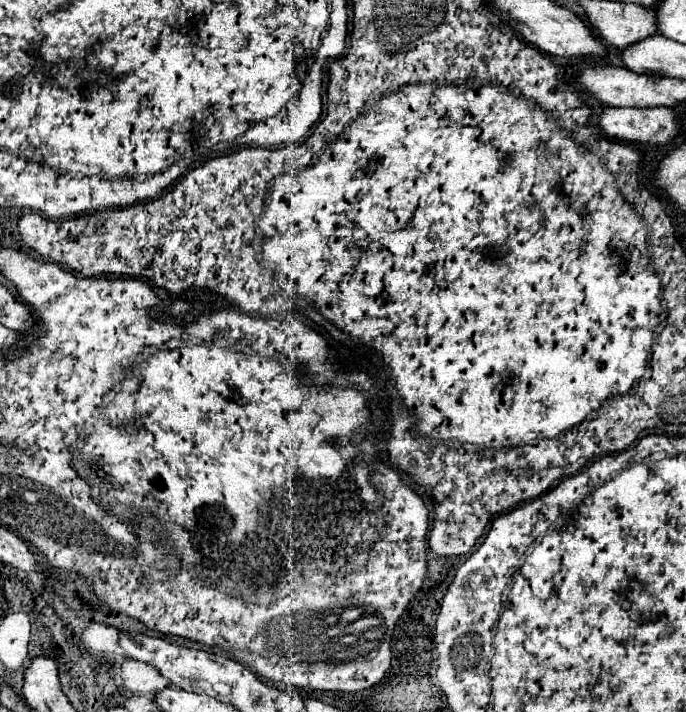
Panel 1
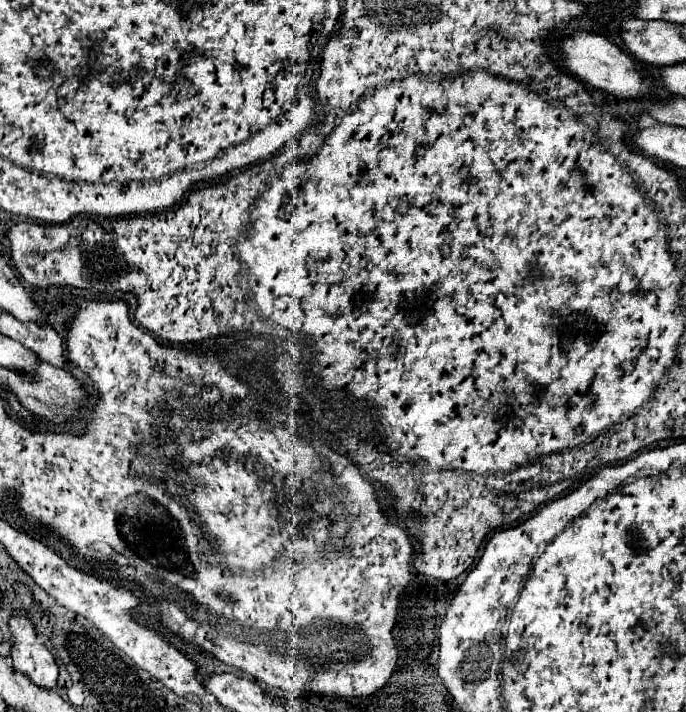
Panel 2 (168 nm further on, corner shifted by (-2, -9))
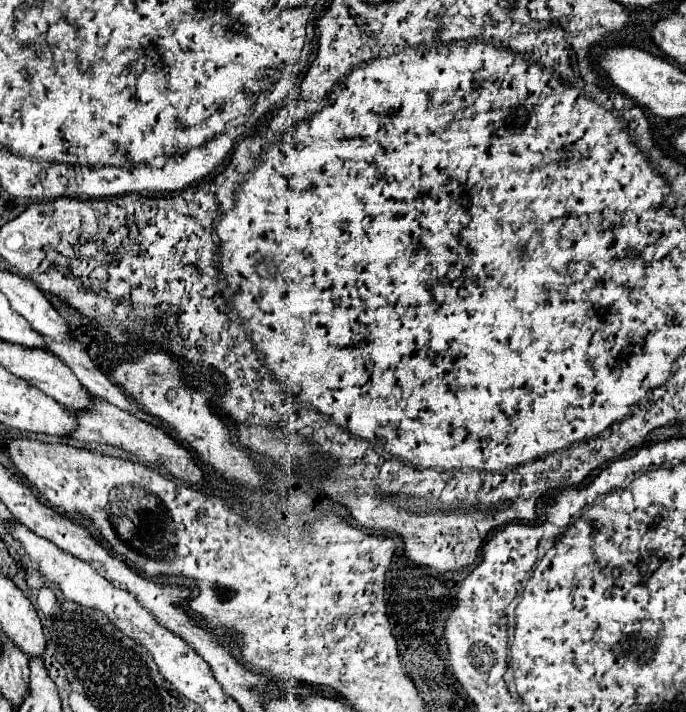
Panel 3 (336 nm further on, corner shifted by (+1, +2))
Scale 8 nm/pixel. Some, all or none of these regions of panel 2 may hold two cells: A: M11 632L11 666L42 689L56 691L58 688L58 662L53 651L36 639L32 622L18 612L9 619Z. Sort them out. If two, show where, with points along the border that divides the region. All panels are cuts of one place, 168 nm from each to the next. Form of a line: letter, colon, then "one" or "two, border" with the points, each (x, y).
A: one

